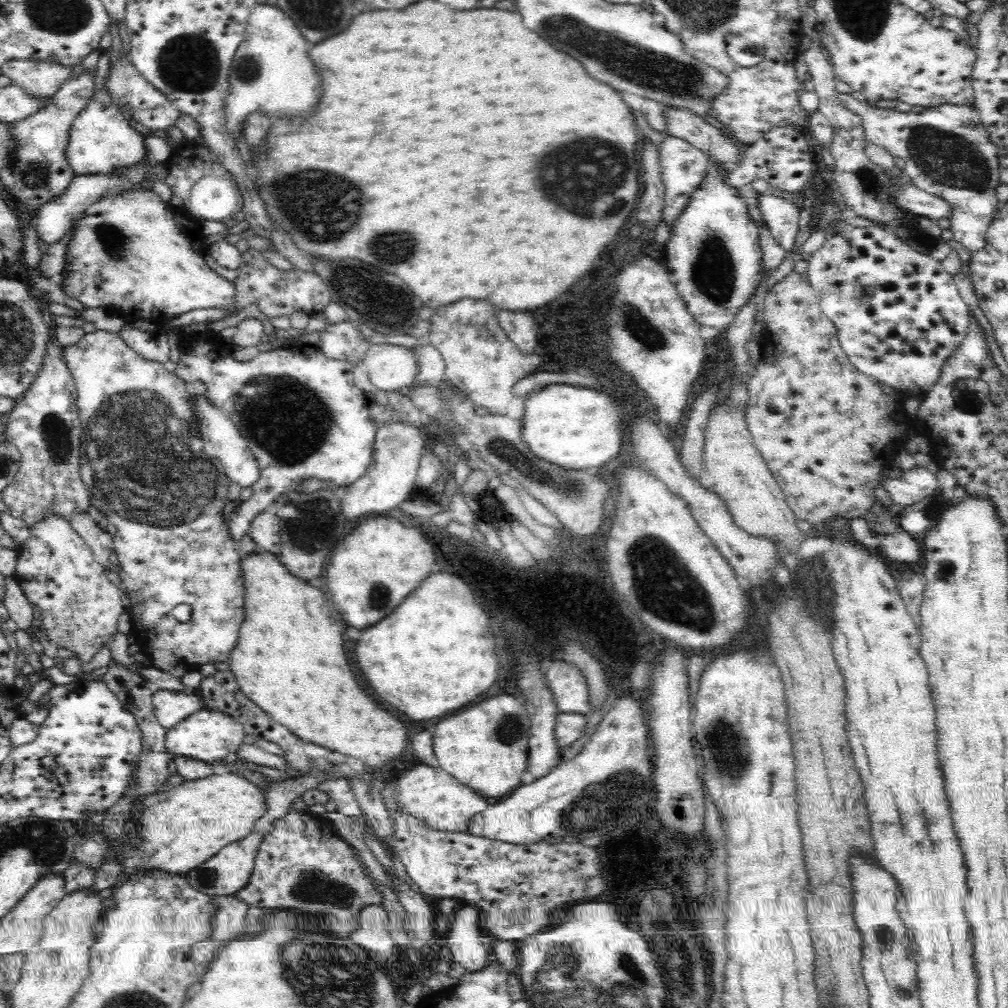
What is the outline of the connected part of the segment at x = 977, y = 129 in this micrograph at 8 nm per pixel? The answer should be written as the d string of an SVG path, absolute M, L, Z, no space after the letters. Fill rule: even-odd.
M839 93L838 97L846 108L862 118L864 138L869 145L882 146L893 158L902 158L905 162L906 176L914 185L928 194L940 197L952 207L947 219L950 221L949 229L953 239L961 242L971 255L982 252L985 234L1000 207L997 197L997 188L1001 185L1000 148L990 139L990 133L986 131L975 108L944 104L934 109L926 108L923 112L915 114L903 107L890 110L873 107L866 102L858 102L848 93Z

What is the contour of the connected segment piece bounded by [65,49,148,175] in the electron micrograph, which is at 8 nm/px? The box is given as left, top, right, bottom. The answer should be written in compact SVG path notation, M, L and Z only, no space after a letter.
M110 49L104 51L95 70L93 95L84 110L73 118L69 130L68 146L65 150L68 166L76 175L117 175L148 155L142 129L124 119L121 110L104 91L104 80L110 70Z

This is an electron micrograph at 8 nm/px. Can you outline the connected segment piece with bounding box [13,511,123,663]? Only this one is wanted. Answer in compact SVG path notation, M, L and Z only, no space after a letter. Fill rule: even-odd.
M49 511L47 518L31 528L31 536L17 551L16 574L13 580L18 582L27 601L40 610L41 630L47 636L48 644L57 648L66 648L74 652L80 662L88 663L106 642L112 642L118 630L118 616L123 612L120 590L108 580L106 570L93 558L88 543L72 529L71 523Z

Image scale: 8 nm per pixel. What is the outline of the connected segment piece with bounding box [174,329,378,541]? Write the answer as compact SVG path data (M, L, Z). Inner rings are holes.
M208 329L208 334L206 334L206 336L202 336L202 338L200 338L200 336L202 336L202 334L188 333L187 331L181 333L181 359L177 362L177 368L174 373L187 383L198 382L198 380L200 380L200 382L204 382L206 391L203 395L206 399L208 399L208 401L210 401L210 403L212 403L212 405L222 409L224 414L227 414L227 417L230 418L230 420L236 425L240 434L242 434L246 439L248 449L256 458L260 470L258 481L251 486L253 492L252 496L248 500L237 504L236 510L227 522L228 534L230 535L231 540L238 541L242 538L242 536L244 536L244 534L248 534L248 529L252 519L258 516L258 513L264 512L264 510L273 506L274 500L276 500L276 498L278 498L278 496L280 496L283 492L302 492L299 484L308 478L330 481L334 482L336 486L346 487L358 481L366 473L366 470L368 470L367 466L372 462L375 432L378 426L369 420L369 406L372 402L369 401L366 393L361 389L358 389L358 387L354 384L352 370L354 370L356 364L348 361L328 358L321 349L318 350L317 347L308 348L308 346L304 346L304 352L302 352L302 350L297 352L289 347L281 346L277 349L272 349L271 351L262 351L260 352L260 356L256 356L252 360L242 362L234 359L230 354L226 354L226 352L222 350L222 340L220 340L220 335L210 332L210 329ZM194 336L198 338L196 342L192 342L192 340L190 340L190 338L194 338Z

